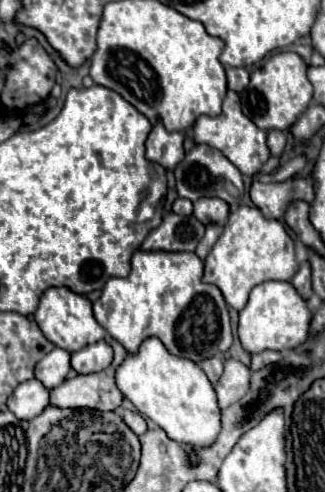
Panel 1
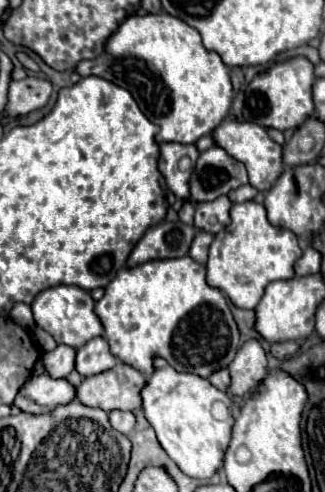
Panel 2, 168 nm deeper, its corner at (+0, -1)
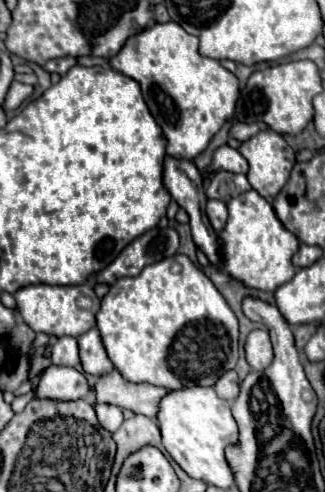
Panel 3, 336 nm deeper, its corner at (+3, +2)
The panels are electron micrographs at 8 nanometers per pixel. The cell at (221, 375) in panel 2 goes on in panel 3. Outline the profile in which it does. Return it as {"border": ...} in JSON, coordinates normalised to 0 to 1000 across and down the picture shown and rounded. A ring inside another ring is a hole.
{"border":[[[723,752],[692,756],[692,764],[680,764],[680,772],[668,772],[668,780],[655,785],[662,797],[692,809],[692,813],[723,813],[735,805],[735,768]]]}

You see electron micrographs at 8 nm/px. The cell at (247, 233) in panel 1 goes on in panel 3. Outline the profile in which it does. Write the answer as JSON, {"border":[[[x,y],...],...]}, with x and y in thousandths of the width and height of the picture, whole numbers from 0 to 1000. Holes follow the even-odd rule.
{"border":[[[766,386],[717,402],[698,419],[705,447],[674,476],[686,549],[711,565],[791,589],[846,589],[889,573],[908,561],[895,524],[920,504],[920,488],[846,439],[834,411],[822,411],[791,386]]]}

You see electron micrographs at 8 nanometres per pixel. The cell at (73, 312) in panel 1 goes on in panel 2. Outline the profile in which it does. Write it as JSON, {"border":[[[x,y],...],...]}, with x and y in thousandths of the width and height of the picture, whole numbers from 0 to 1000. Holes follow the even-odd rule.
{"border":[[[178,579],[129,591],[123,600],[111,600],[98,616],[98,636],[111,661],[148,673],[172,689],[172,697],[197,697],[228,709],[246,709],[258,697],[320,677],[314,657],[289,636],[289,608],[277,604],[271,591],[234,579]]]}

